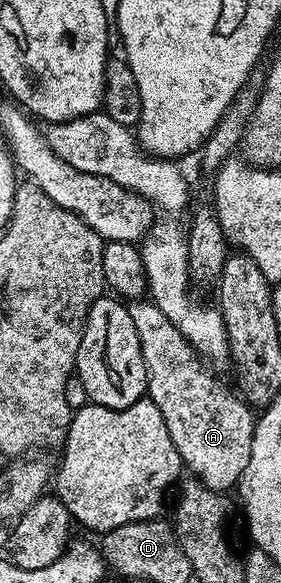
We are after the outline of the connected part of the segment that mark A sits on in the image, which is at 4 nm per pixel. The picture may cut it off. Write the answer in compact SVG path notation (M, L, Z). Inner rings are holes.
M145 297L134 298L128 304L128 308L131 321L135 321L135 333L139 333L143 361L147 365L147 381L149 382L147 398L155 405L159 405L159 413L163 413L163 421L167 421L167 433L171 433L171 441L175 441L175 449L179 453L184 470L190 471L193 474L190 476L207 489L222 493L232 492L232 487L234 490L240 484L243 469L247 469L247 461L251 461L255 415L250 404L236 394L233 396L212 375L214 372L190 345L187 337L183 337L183 333L179 333L179 329L171 325L163 309L159 309Z

